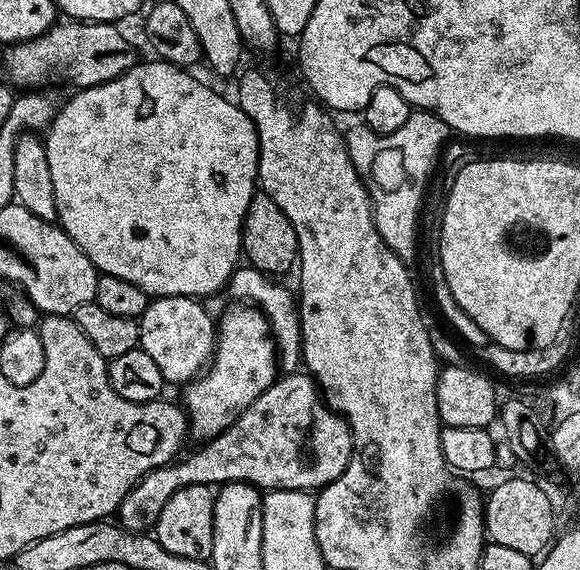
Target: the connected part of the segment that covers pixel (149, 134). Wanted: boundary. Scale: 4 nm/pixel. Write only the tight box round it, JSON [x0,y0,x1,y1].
[43,61,259,297]

